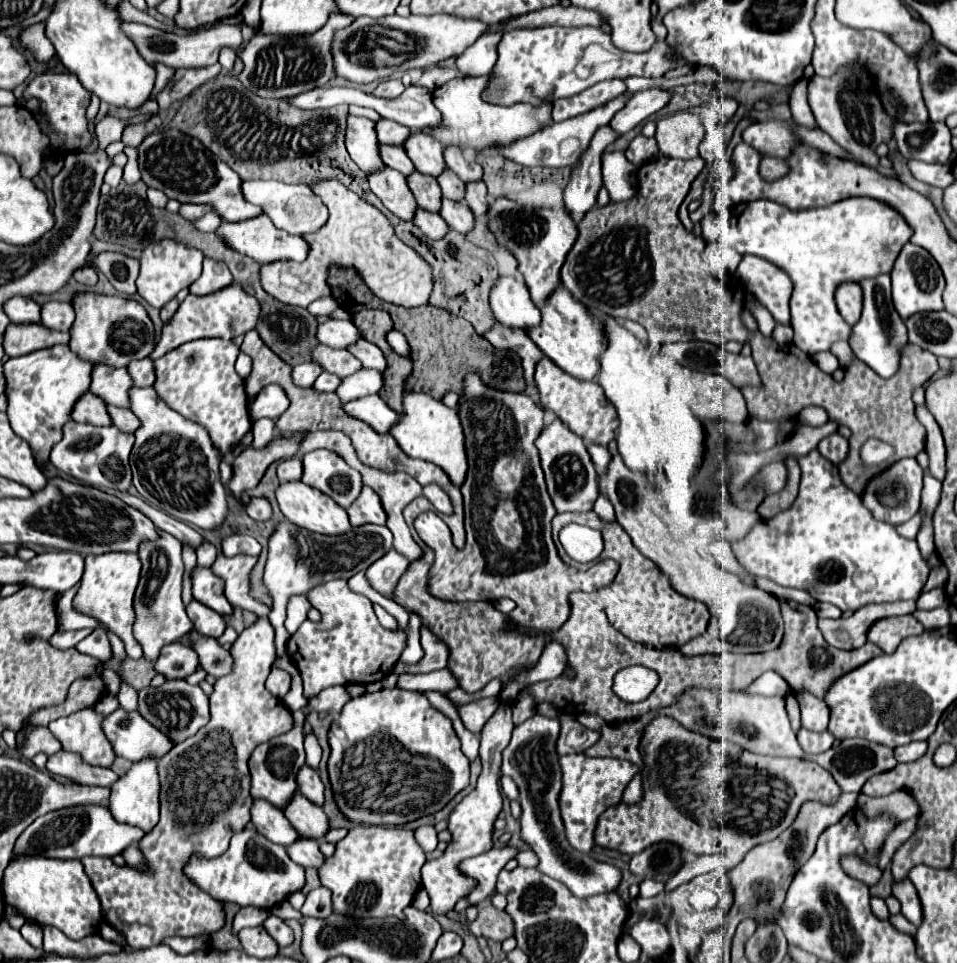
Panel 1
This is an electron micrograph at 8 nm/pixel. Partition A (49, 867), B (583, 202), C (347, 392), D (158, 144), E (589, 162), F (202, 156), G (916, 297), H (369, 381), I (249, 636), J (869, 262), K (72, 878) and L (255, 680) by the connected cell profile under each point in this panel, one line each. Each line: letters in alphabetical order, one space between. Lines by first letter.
A K
B E
C H
D F
G
I L
J

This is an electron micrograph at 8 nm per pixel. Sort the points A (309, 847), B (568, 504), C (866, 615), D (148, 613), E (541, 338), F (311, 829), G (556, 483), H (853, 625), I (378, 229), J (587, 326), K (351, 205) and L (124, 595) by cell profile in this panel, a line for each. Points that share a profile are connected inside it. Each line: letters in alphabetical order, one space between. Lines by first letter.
A
B G
C H
D
E J
F
I K
L

